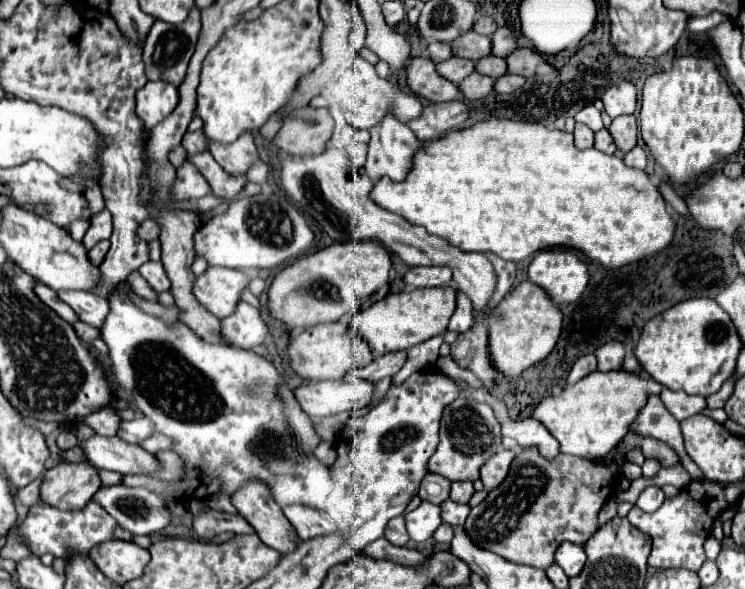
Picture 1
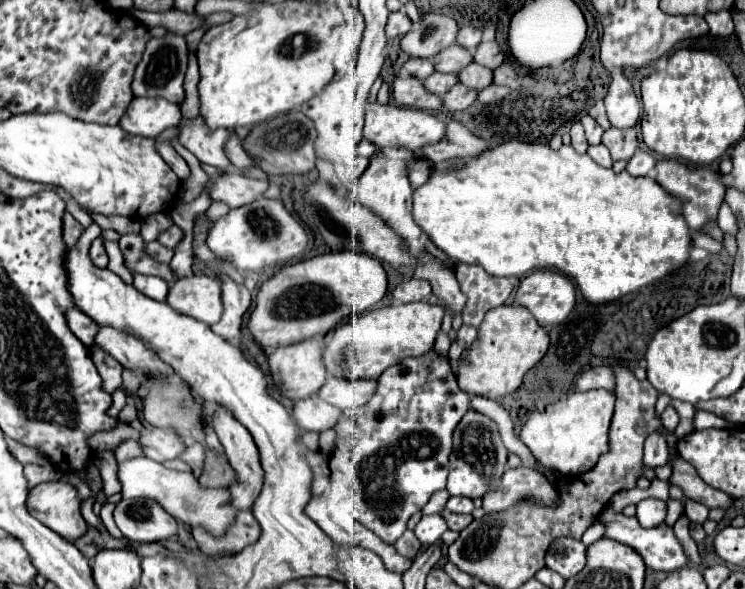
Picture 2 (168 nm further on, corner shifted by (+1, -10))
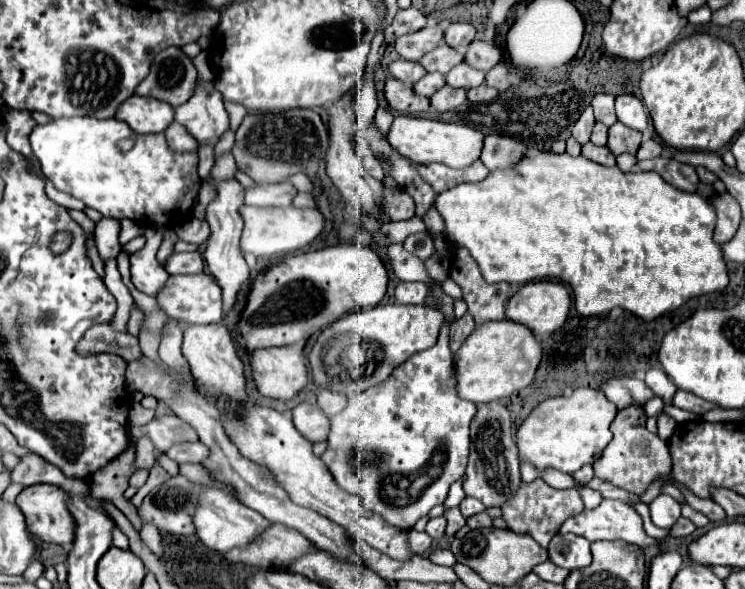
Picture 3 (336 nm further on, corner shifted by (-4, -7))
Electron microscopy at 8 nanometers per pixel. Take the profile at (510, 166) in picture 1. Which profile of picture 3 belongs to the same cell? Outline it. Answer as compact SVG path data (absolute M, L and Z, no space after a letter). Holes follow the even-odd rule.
M548 151L528 153L514 167L494 169L494 171L490 171L490 175L486 179L482 179L478 183L460 183L460 185L456 185L456 187L452 187L448 191L442 191L434 199L434 209L444 219L446 235L458 247L464 247L464 249L470 251L470 255L480 265L482 275L484 275L484 279L488 283L498 283L498 281L528 283L528 281L540 281L540 279L558 279L558 281L570 283L570 287L574 291L576 309L584 317L602 315L602 313L612 311L614 307L622 307L622 309L632 311L634 315L650 321L650 319L654 319L654 317L658 317L658 315L662 315L666 311L678 309L690 297L698 297L698 295L710 293L710 291L720 291L720 289L724 289L728 285L728 269L726 269L726 263L722 259L720 245L716 245L714 239L712 239L712 231L714 231L714 225L716 225L714 207L710 205L710 201L702 199L698 193L678 191L676 187L666 183L656 171L624 173L616 165L614 167L606 167L606 165L600 165L600 163L594 163L594 161L586 159L584 155L572 157L568 153L560 153L558 155L558 153L548 153Z

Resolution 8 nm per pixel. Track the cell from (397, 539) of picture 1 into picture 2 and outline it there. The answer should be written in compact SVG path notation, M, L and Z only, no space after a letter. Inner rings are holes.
M405 530L403 536L393 546L399 550L399 554L403 554L403 556L407 556L411 560L421 552L421 542L417 540L417 536L411 530Z

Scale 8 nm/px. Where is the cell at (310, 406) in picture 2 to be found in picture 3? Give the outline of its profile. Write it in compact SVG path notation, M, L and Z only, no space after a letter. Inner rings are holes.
M300 403L292 409L292 419L294 425L300 433L304 433L312 443L324 441L330 431L330 419L320 411L318 405L314 403Z

